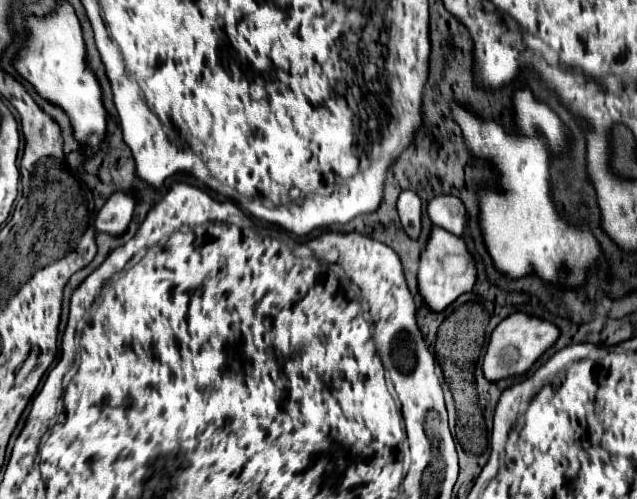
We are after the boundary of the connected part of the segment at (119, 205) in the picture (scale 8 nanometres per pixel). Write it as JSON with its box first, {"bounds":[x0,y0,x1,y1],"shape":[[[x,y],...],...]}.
{"bounds":[95,193,135,235],"shape":[[[113,193],[95,217],[95,233],[123,235],[135,209],[135,197],[127,193]]]}

